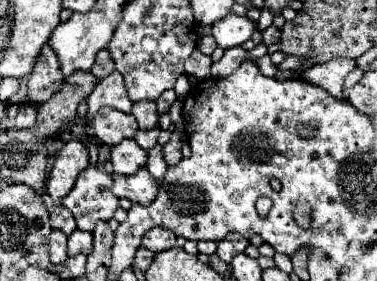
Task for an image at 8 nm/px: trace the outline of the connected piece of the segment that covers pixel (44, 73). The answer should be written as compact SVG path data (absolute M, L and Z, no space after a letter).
M45 47L45 51L41 51L41 59L37 61L37 67L29 77L27 87L29 101L37 105L49 101L63 87L63 75L59 71L57 55L53 55L51 47Z

